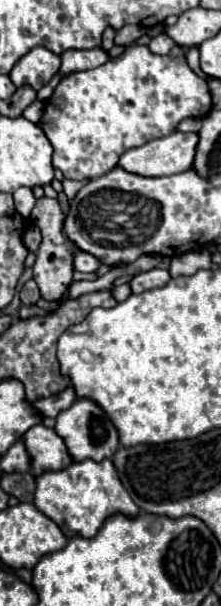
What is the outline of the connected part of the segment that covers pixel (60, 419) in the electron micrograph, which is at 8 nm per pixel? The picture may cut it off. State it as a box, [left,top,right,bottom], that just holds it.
[55,398,119,462]

